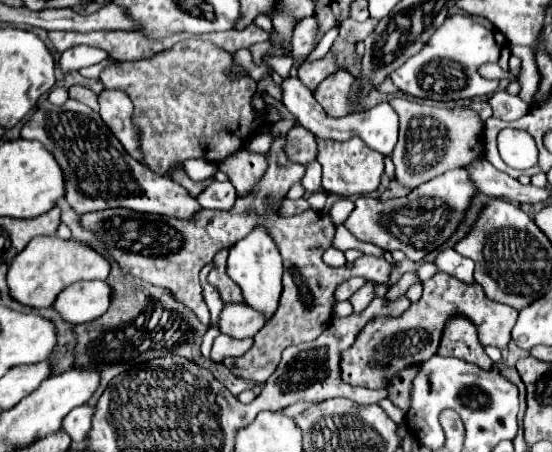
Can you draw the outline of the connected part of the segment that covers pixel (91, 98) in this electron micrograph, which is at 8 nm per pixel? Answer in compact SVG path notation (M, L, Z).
M80 85L71 86L69 88L69 98L75 98L75 100L87 104L94 111L99 111L97 95L89 88Z

